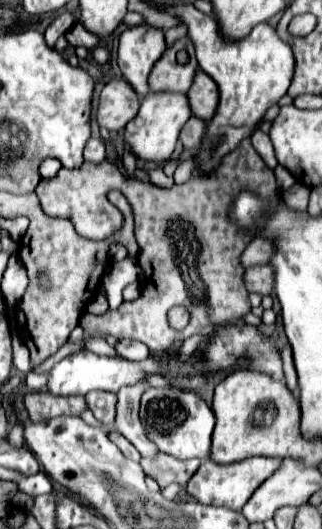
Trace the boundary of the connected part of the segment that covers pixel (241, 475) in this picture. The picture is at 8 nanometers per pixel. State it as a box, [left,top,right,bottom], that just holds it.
[187,457,281,511]

